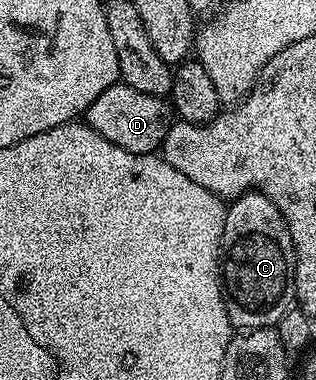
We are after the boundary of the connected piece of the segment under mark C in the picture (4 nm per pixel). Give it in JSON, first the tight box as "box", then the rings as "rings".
{"box":[222,191,296,331],"rings":[[[247,191],[245,195],[239,195],[237,199],[231,200],[227,204],[224,213],[224,241],[222,244],[222,286],[224,288],[224,304],[228,310],[228,316],[232,322],[233,328],[247,329],[253,331],[259,327],[275,328],[277,321],[287,313],[293,310],[296,298],[296,246],[292,244],[290,237],[290,229],[286,225],[286,221],[282,217],[282,213],[274,205],[274,201],[270,201],[265,195],[261,195],[259,191]]]}

